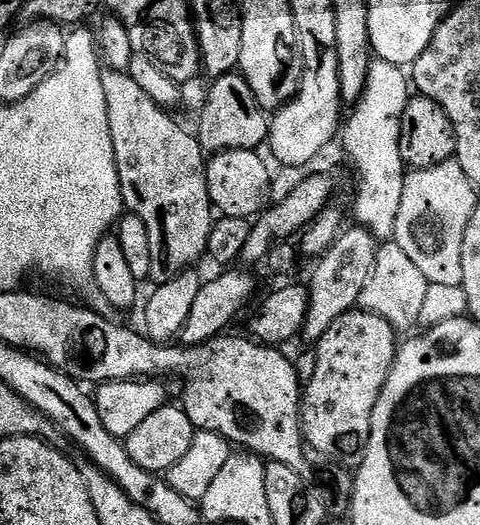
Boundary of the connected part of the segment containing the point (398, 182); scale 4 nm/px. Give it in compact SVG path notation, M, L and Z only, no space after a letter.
M371 61L364 91L340 130L340 143L360 176L354 200L354 220L380 242L393 237L401 197L404 196L407 173L400 159L400 121L411 97L412 86L403 67Z

